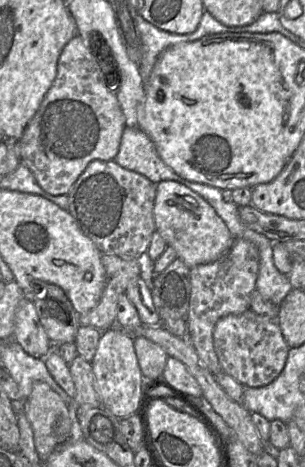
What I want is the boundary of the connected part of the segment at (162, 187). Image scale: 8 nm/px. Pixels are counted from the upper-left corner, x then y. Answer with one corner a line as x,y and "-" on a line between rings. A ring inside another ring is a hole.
163,180
156,184
153,215
156,231
189,268
220,259
234,241
234,237
213,207
199,194
174,180

